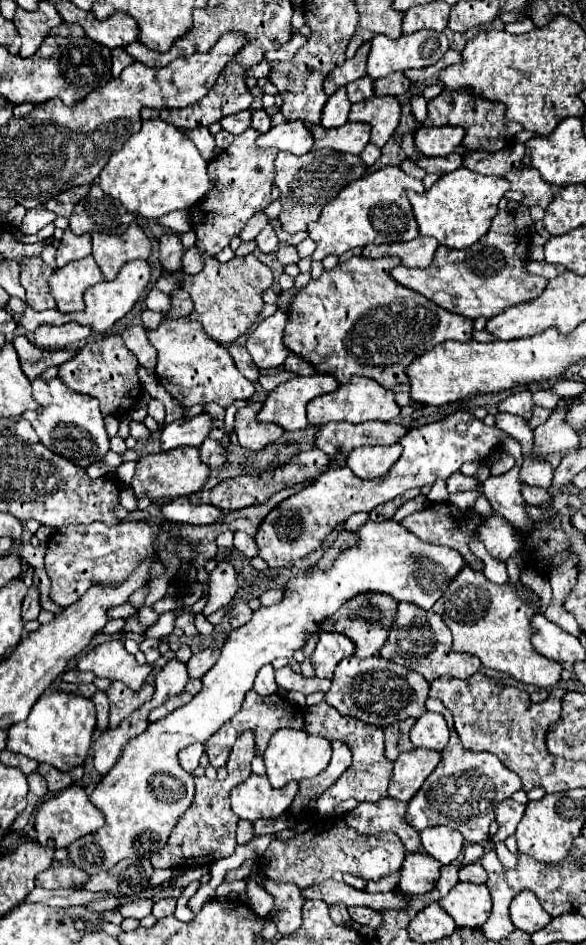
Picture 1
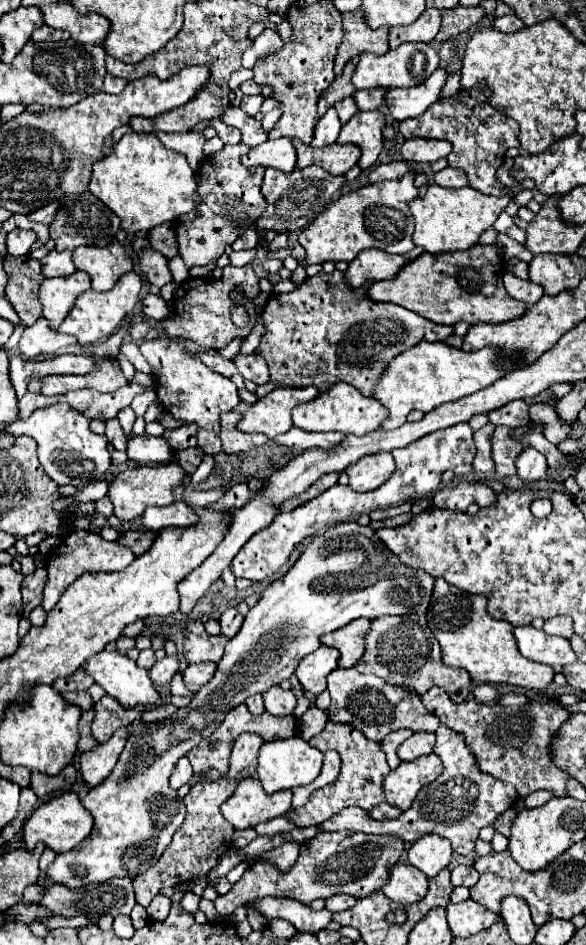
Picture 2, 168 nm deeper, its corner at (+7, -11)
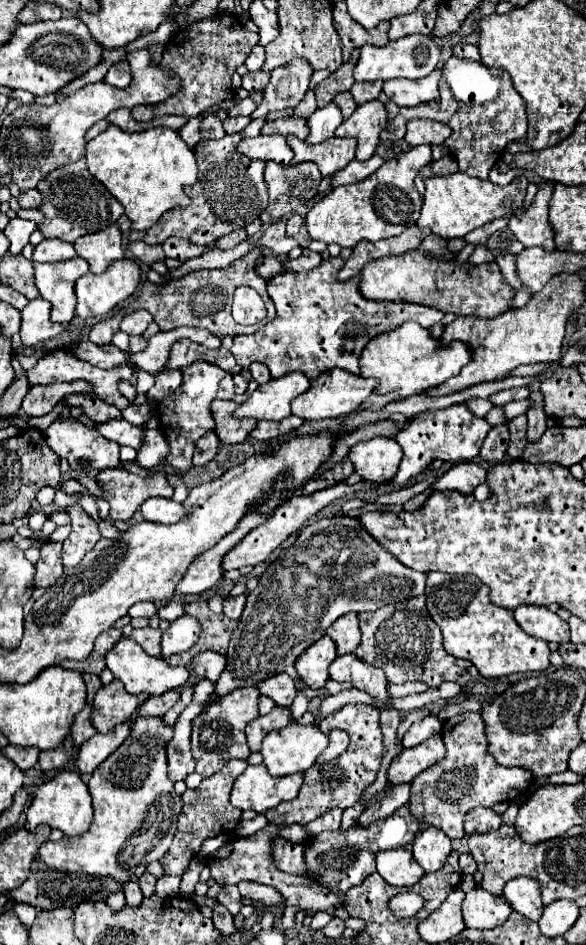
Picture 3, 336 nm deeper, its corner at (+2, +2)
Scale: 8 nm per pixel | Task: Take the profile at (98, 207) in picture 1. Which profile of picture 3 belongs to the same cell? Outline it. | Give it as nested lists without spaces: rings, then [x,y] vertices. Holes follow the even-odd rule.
[[[85,158],[53,170],[37,190],[43,196],[39,210],[45,214],[45,224],[39,228],[45,238],[61,238],[65,242],[75,242],[85,234],[93,234],[109,228],[125,212],[121,202],[99,182],[95,180],[85,164]]]

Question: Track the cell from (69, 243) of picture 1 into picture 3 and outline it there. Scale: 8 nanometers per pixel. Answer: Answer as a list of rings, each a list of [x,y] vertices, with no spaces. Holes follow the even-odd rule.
[[[43,240],[35,246],[33,262],[63,262],[75,258],[73,244],[67,244],[63,240]]]

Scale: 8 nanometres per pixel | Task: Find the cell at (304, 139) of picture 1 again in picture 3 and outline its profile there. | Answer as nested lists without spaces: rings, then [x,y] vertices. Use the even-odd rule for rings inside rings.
[[[259,134],[255,138],[243,138],[237,146],[237,150],[249,158],[255,160],[275,160],[279,164],[291,164],[293,152],[287,144],[287,138],[283,134]]]

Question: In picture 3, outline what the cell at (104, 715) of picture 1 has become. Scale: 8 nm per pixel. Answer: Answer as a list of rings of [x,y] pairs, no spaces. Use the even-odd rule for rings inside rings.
[[[87,704],[87,706],[75,716],[75,722],[73,722],[73,726],[71,726],[71,738],[73,738],[73,742],[75,742],[77,748],[97,732],[95,726],[91,724],[91,712],[93,712],[93,704]]]

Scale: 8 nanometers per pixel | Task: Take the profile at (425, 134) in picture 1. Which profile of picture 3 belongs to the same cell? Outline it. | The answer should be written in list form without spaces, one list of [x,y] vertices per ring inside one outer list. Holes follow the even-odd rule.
[[[411,120],[407,124],[405,142],[409,146],[421,146],[421,144],[443,144],[451,136],[451,128],[443,122],[435,120]]]

